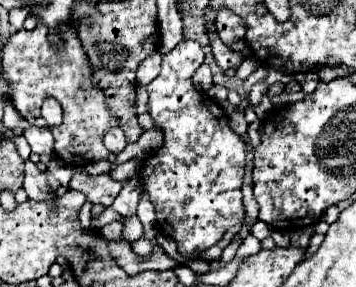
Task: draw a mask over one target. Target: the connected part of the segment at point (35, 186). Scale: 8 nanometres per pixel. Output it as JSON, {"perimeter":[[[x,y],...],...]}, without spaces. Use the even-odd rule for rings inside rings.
{"perimeter":[[[26,162],[26,170],[24,170],[24,190],[28,194],[28,198],[32,200],[42,200],[48,202],[48,198],[54,198],[54,190],[50,188],[46,176],[36,168],[34,162]]]}

